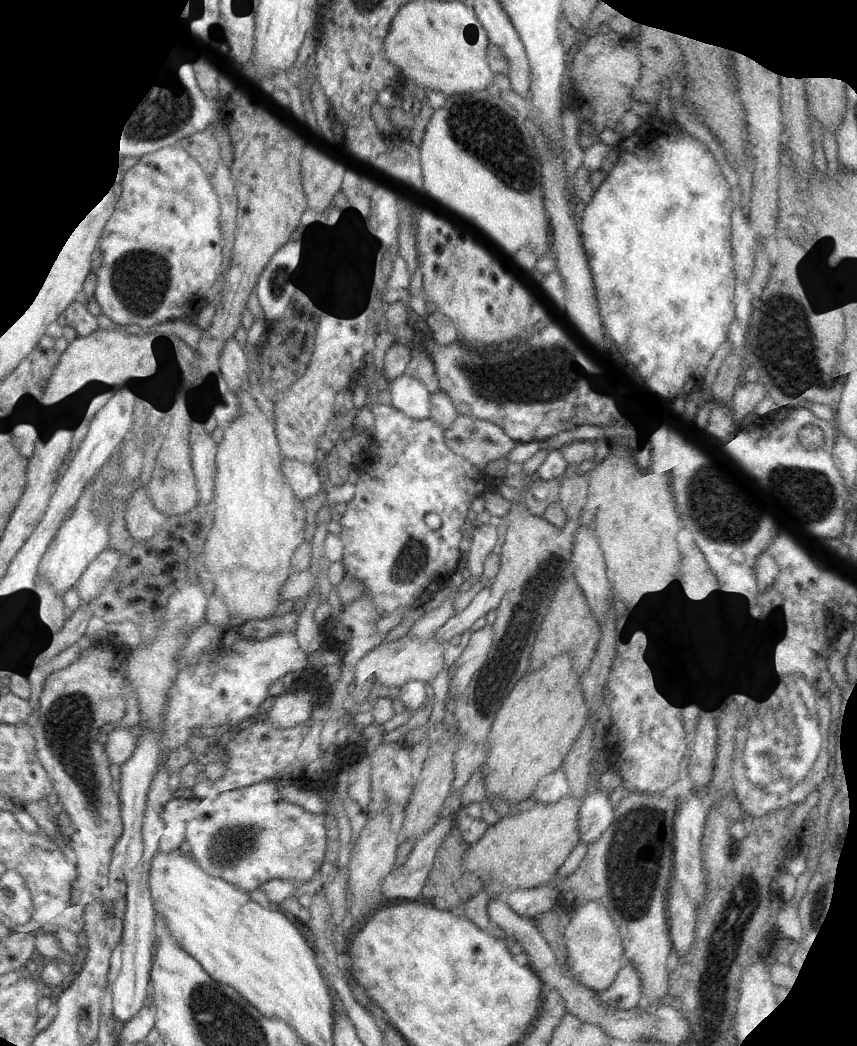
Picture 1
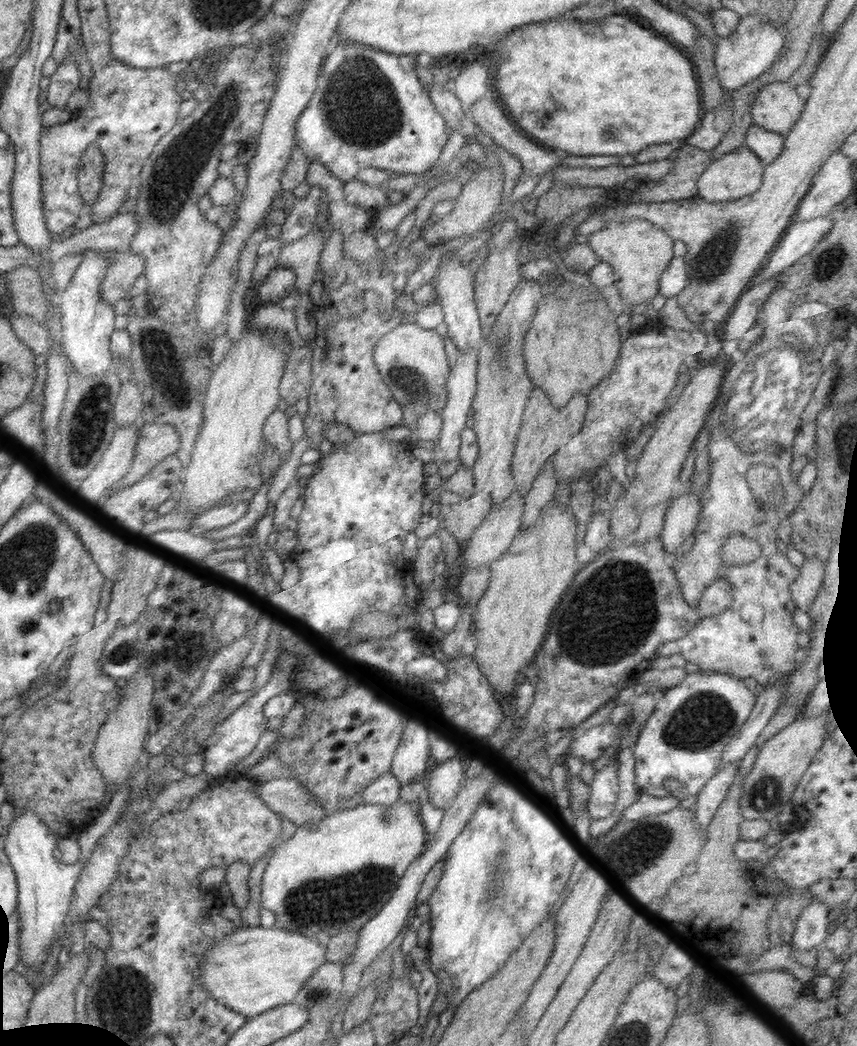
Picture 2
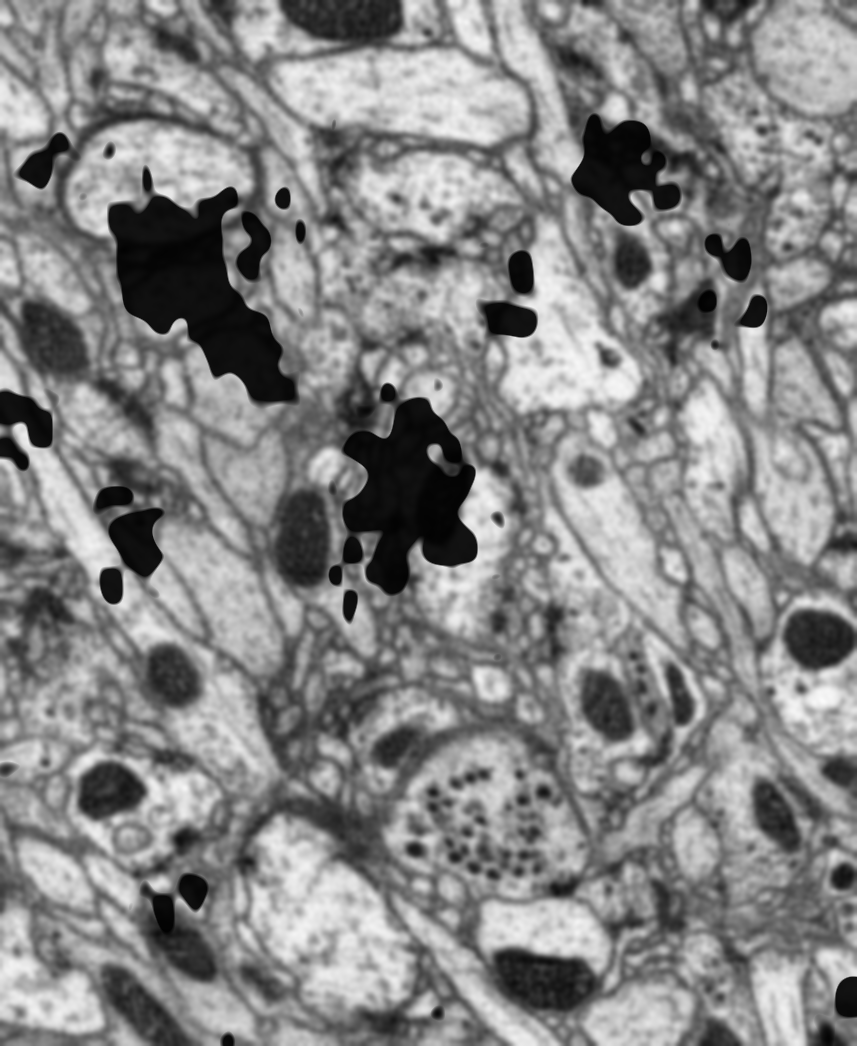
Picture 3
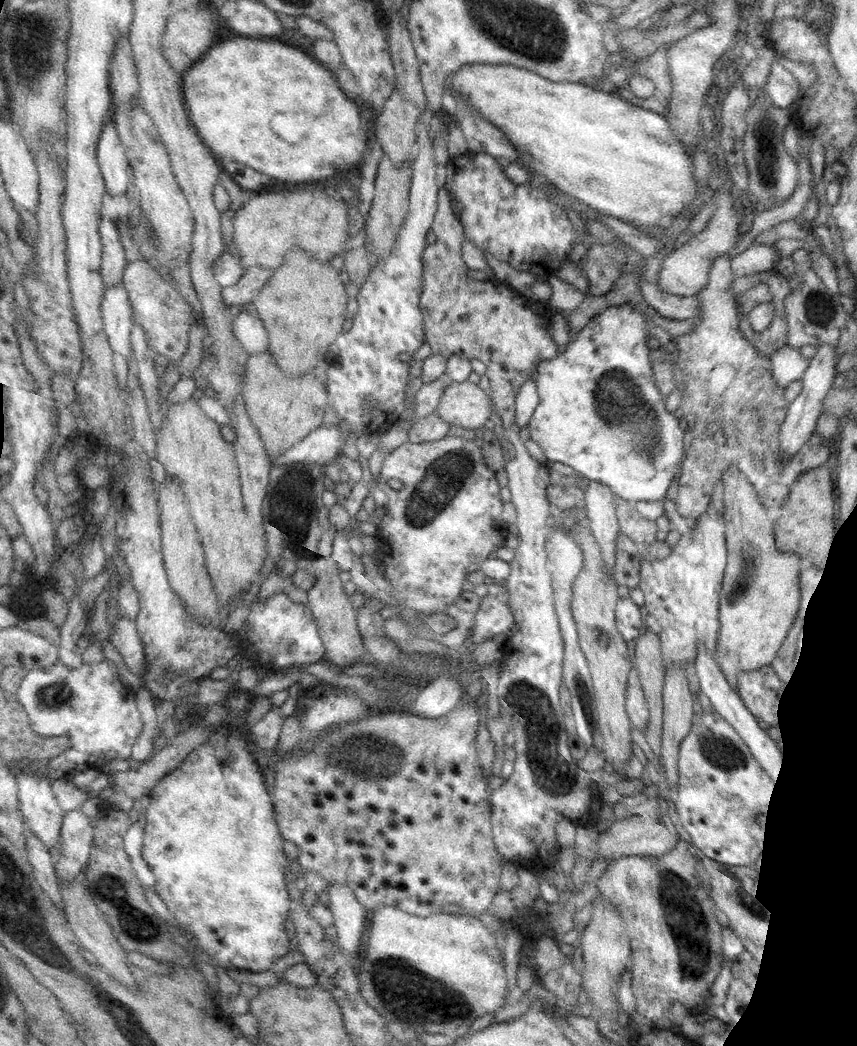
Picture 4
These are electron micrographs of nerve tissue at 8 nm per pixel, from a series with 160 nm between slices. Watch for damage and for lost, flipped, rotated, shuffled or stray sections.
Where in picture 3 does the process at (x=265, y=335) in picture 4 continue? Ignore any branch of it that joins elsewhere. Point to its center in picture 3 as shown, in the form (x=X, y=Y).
(x=178, y=396)

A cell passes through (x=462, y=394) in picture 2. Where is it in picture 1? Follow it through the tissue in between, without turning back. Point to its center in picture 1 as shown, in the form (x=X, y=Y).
(x=484, y=539)

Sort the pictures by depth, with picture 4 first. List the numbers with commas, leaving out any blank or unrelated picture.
4, 3, 1, 2

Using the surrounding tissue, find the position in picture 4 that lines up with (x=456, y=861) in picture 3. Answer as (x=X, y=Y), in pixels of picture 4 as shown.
(x=351, y=855)

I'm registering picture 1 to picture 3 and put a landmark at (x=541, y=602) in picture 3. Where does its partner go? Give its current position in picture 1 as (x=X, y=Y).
(x=342, y=438)

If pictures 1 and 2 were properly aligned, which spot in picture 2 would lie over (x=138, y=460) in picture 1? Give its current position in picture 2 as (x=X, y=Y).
(x=97, y=457)

